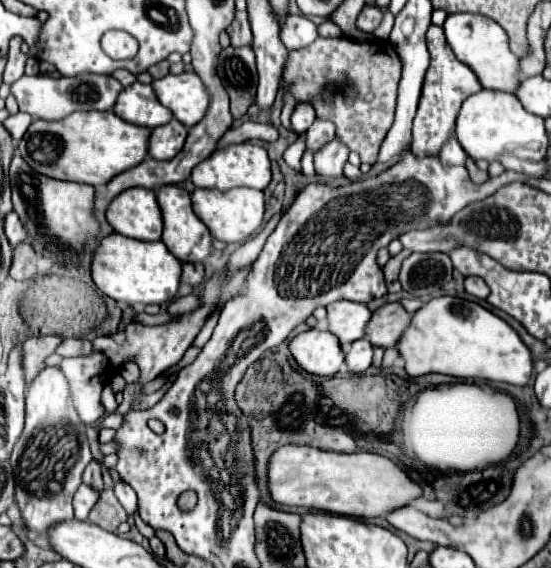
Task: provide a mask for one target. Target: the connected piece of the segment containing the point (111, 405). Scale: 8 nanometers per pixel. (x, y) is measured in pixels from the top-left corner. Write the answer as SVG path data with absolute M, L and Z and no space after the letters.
M106 384L106 386L104 386L104 390L102 390L102 404L104 404L106 412L116 412L116 408L118 408L118 404L116 404L116 400L114 400L114 392L112 392L110 384Z

